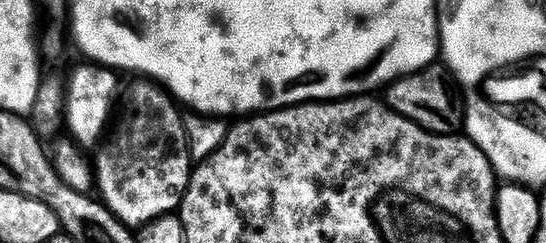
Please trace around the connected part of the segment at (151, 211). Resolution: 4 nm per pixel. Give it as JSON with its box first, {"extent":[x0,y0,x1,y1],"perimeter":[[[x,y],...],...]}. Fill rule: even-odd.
{"extent":[96,86,192,226],"perimeter":[[[159,86],[155,92],[146,92],[142,96],[142,128],[138,132],[111,131],[97,149],[96,188],[99,193],[102,191],[100,199],[108,211],[127,226],[145,226],[181,209],[182,199],[190,185],[192,161],[190,148],[186,144],[184,116],[178,111],[179,105],[165,87]]]}

